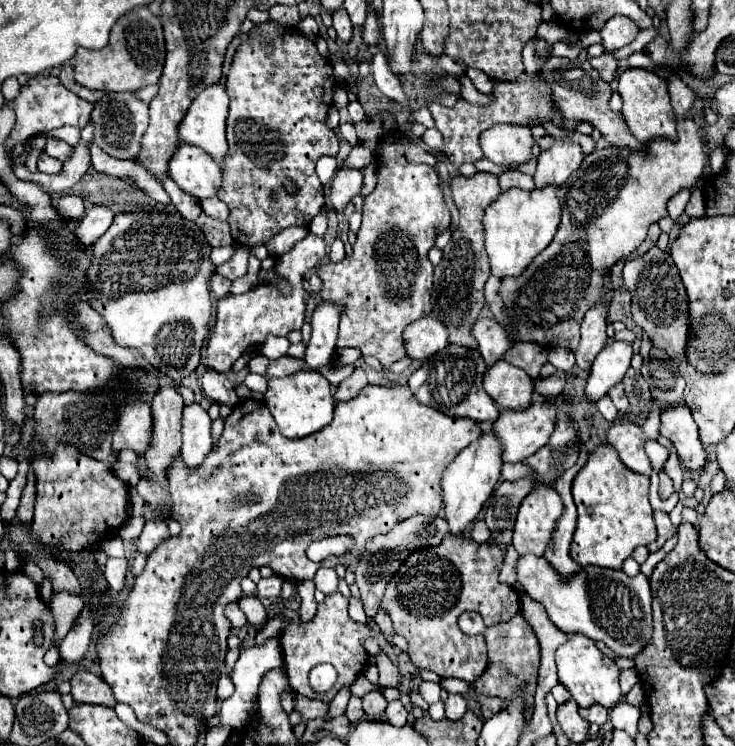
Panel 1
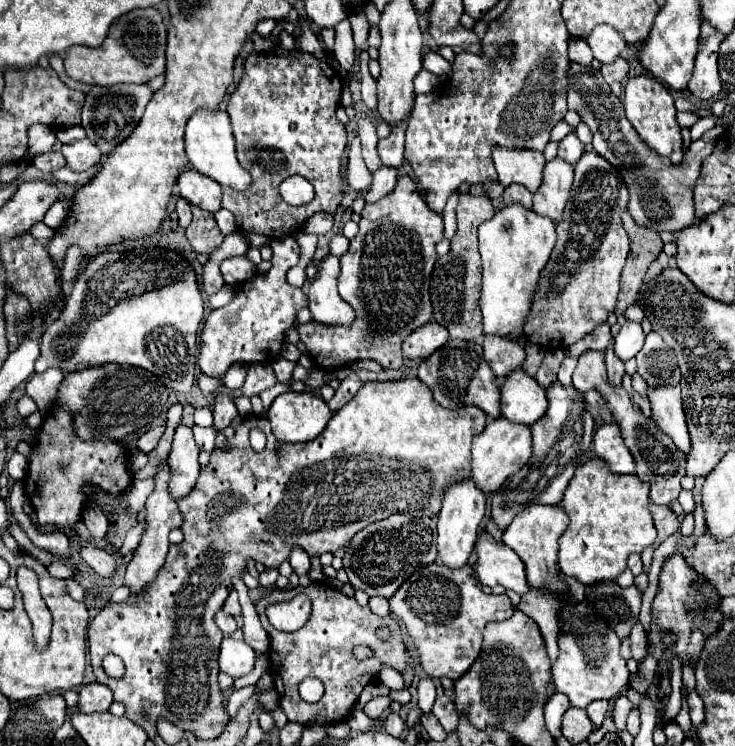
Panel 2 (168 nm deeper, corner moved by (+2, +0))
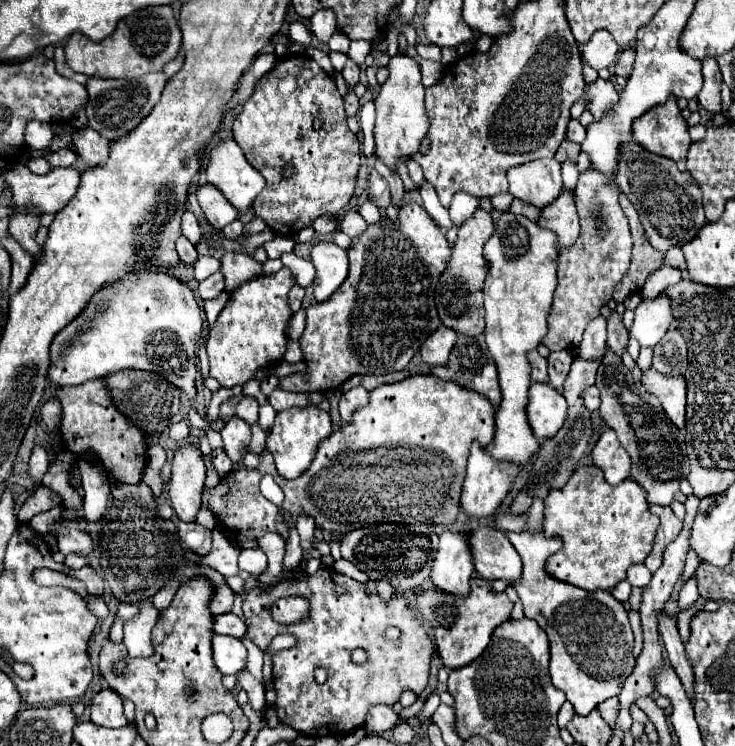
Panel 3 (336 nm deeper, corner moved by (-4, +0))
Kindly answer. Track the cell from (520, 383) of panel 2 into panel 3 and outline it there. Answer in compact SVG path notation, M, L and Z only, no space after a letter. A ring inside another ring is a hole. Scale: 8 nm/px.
M533 383L529 391L527 417L539 441L553 437L567 419L567 401L549 383Z

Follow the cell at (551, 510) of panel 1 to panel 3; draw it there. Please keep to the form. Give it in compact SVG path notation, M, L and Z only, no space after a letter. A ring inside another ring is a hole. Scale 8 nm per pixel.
M535 499L529 509L527 531L507 533L523 561L523 573L511 587L525 607L525 617L535 619L549 637L549 675L553 685L567 695L577 715L589 715L599 703L619 695L627 675L631 675L635 667L633 631L627 621L627 611L609 591L583 591L547 575L545 561L561 549L561 543L543 535L543 518L544 502Z

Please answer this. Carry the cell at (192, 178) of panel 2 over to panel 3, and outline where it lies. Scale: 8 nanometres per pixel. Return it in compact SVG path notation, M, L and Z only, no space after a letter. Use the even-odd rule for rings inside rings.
M203 185L203 187L197 189L197 201L203 209L203 215L205 215L207 223L215 231L221 231L225 225L229 225L231 221L237 219L231 203L227 203L223 193L219 189L211 187L211 185Z

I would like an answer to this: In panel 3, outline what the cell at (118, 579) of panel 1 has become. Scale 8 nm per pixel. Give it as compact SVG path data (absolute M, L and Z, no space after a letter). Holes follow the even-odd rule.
M57 527L53 531L53 537L57 539L57 547L63 555L69 555L69 553L89 555L93 551L91 535L79 531L75 527Z

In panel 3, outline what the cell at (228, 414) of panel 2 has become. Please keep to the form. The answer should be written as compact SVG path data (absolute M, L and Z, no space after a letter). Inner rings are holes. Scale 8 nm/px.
M231 417L229 423L221 429L221 437L223 437L223 451L229 455L229 459L233 463L241 463L249 441L251 441L251 427L247 423L243 423L241 419Z

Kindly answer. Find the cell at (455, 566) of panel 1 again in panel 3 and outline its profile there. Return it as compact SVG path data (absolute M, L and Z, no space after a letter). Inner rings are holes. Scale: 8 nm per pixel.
M471 579L471 593L467 597L459 599L455 595L441 595L433 587L429 587L417 595L415 609L419 617L433 629L435 645L443 665L449 669L457 669L465 663L471 663L483 653L493 631L509 619L513 603L507 599L505 593L493 593L491 581Z

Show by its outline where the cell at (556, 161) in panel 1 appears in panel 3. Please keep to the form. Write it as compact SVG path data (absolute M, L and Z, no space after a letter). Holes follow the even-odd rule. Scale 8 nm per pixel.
M563 191L559 195L559 199L555 199L555 203L551 203L551 207L545 207L541 211L537 225L553 231L557 235L559 251L569 249L579 237L579 215L575 209L573 195Z

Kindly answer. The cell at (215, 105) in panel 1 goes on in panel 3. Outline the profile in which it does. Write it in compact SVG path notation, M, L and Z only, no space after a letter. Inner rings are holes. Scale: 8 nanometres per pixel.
M233 139L221 141L215 149L211 149L209 159L207 159L207 167L205 167L205 175L209 185L217 187L225 199L239 211L239 213L247 213L253 199L261 193L261 189L265 187L265 179L259 175L259 171L255 171L249 161L245 159L245 155L241 153L241 149L237 147L237 143Z

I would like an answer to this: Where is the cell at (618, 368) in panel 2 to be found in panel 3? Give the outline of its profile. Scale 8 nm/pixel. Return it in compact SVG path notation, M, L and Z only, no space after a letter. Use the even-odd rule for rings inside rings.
M617 311L611 313L607 331L609 331L609 335L607 335L607 347L613 349L617 355L621 355L621 353L627 349L627 339L629 339L629 335L627 335L627 329L625 329L621 317L617 315Z

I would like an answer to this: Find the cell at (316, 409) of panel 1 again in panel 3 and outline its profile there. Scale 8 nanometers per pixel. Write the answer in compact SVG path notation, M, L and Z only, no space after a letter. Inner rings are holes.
M315 405L303 407L303 409L285 409L277 413L275 425L267 435L267 451L275 459L277 473L285 479L299 477L303 471L309 469L319 443L325 441L331 433L333 433L333 427L331 427L331 419L327 411L321 411Z

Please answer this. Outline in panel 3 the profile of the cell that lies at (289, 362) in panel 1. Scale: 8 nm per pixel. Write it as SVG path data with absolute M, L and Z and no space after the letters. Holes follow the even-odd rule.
M243 397L239 401L239 405L235 407L235 417L243 419L245 423L249 425L255 425L257 423L257 409L259 409L259 403L251 397Z

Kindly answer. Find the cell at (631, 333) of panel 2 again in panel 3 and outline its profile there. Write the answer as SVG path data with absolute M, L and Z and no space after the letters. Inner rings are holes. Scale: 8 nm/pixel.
M657 295L655 299L645 299L635 309L635 321L629 331L643 347L655 347L667 333L673 321L673 309L667 295Z

